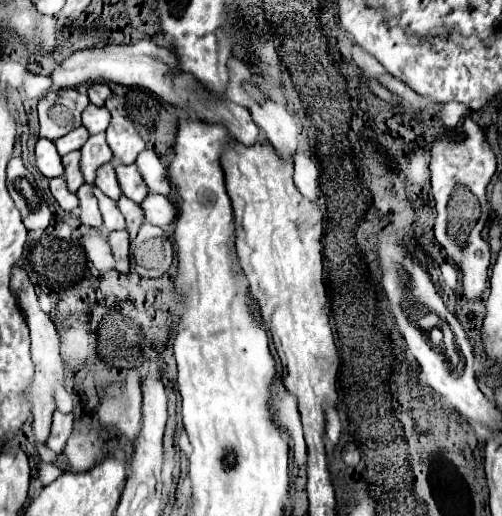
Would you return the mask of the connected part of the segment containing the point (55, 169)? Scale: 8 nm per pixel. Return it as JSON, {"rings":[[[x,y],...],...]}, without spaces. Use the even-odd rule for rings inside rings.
{"rings":[[[39,139],[37,147],[35,147],[35,157],[37,157],[37,169],[45,177],[59,177],[65,173],[63,163],[61,163],[61,155],[57,153],[53,141]]]}

